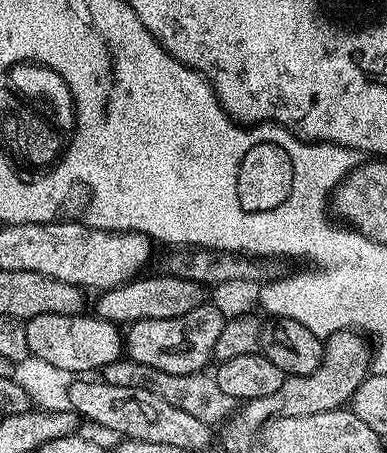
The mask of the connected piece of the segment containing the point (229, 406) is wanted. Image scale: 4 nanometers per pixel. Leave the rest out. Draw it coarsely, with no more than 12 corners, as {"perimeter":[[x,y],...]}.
{"perimeter":[[122,356],[102,379],[149,389],[209,424],[238,409],[211,373],[171,374]]}

